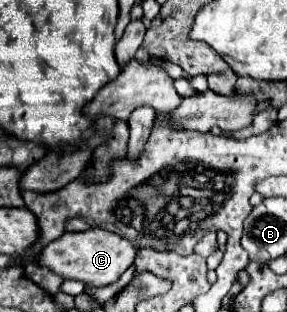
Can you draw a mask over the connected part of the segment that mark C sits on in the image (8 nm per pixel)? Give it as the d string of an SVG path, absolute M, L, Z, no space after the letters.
M93 227L81 233L65 233L63 237L51 241L43 247L43 253L39 255L39 265L55 271L63 279L77 279L93 287L103 287L109 283L115 283L133 263L135 263L137 247L113 231Z

